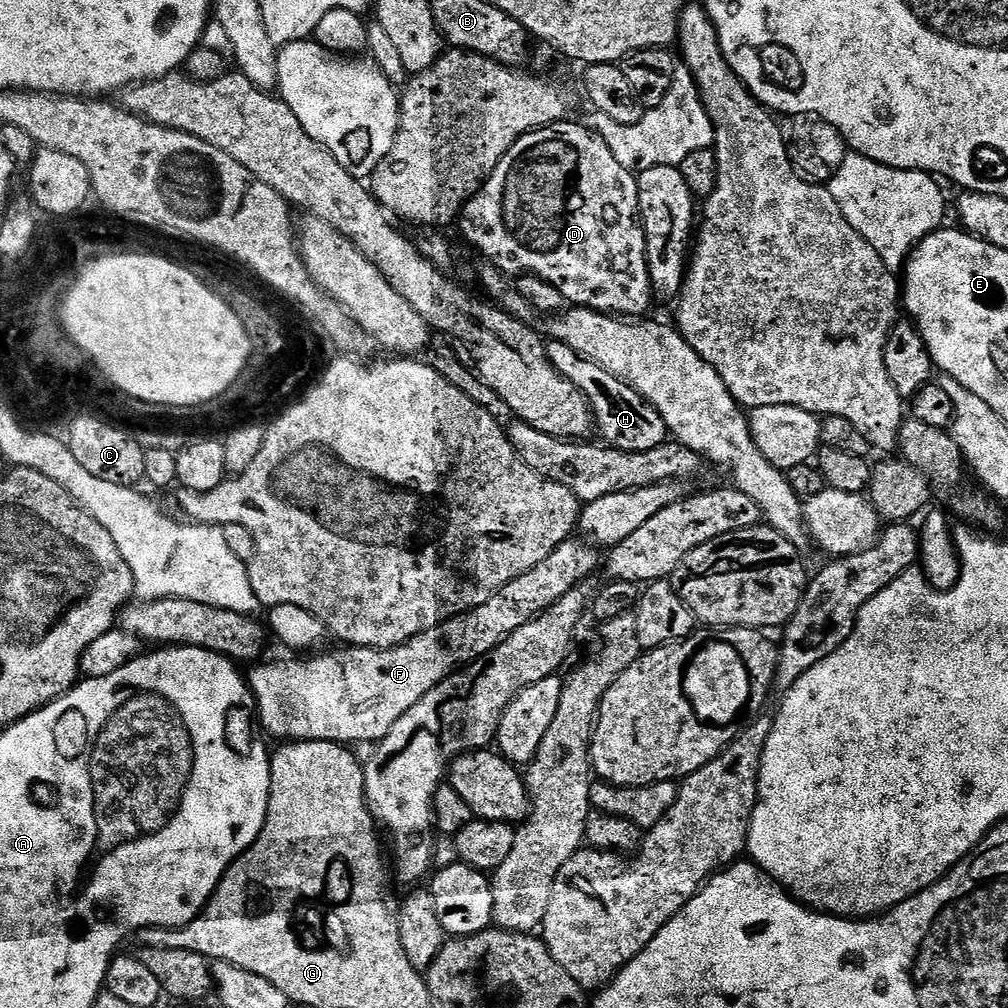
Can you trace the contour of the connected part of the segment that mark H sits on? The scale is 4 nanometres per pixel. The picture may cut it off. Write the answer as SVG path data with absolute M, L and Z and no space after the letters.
M554 339L547 341L548 357L552 364L562 373L582 394L586 394L588 405L592 408L595 427L604 435L603 443L613 448L621 448L623 452L641 452L642 450L654 450L654 446L665 443L670 433L666 422L662 422L662 414L654 410L652 404L648 404L625 380L610 374L602 366L598 366L587 356L570 350L562 342Z

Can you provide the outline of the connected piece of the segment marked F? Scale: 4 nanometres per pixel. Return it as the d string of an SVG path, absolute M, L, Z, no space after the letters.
M576 539L562 541L538 566L530 566L526 574L518 574L518 578L506 582L482 606L393 648L340 646L337 652L313 660L253 663L246 679L259 727L276 742L329 740L345 746L376 744L434 686L494 650L518 626L526 626L526 622L541 616L554 602L566 598L572 588L581 587L595 568L601 567L602 556L596 553L599 551L591 543Z

